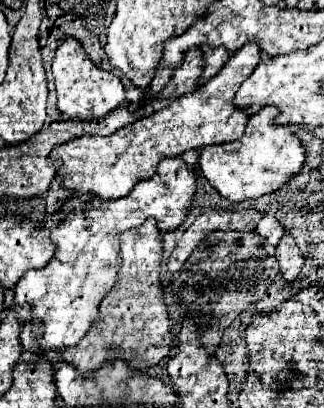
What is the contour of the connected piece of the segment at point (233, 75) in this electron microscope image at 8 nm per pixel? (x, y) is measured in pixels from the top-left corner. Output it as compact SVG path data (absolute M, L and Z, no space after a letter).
M245 44L241 52L229 58L219 74L201 84L195 92L173 100L167 108L155 112L153 116L145 116L143 120L121 128L113 136L85 134L57 146L50 153L50 157L61 160L57 180L73 178L73 186L65 188L71 188L77 194L93 194L101 200L117 200L127 196L139 180L143 180L145 176L149 178L155 172L159 160L165 156L179 156L185 150L239 140L243 136L249 114L237 110L233 98L243 80L251 76L251 72L259 64L259 58L261 52L257 44Z

